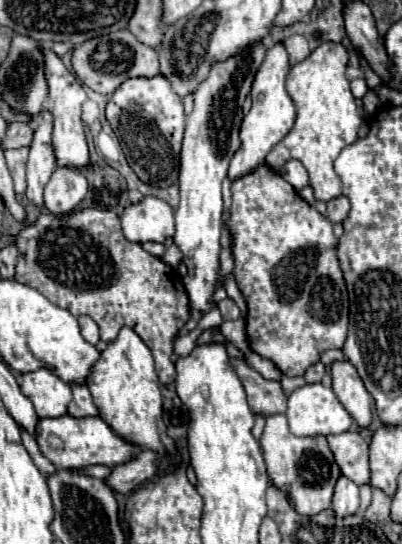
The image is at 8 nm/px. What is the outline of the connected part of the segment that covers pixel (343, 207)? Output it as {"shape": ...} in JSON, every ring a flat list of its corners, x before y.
{"shape":[[336,197,332,201,328,201,328,219,332,223,344,223,344,219,348,217,350,211,350,201,346,197]]}

